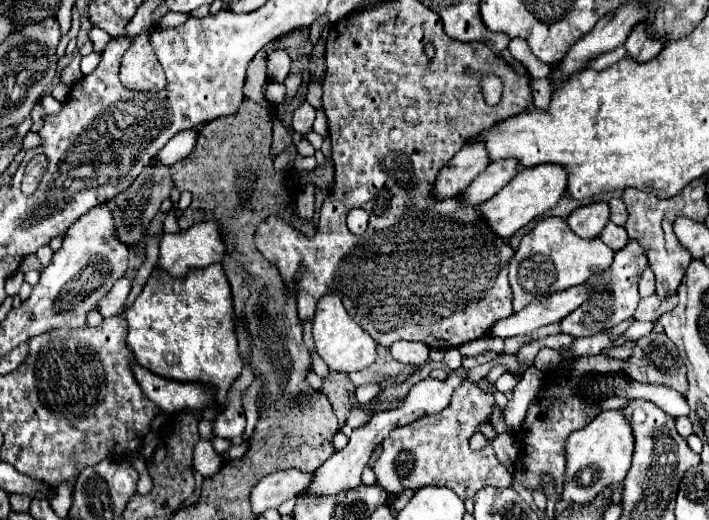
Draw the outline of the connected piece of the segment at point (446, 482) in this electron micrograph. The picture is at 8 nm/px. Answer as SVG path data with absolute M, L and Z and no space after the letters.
M502 366L492 368L486 376L486 382L490 384L488 390L482 390L476 382L466 382L456 392L456 398L452 398L452 404L440 414L424 416L410 426L392 430L392 434L382 442L384 450L374 464L378 484L388 494L402 494L406 488L418 490L422 486L444 486L454 490L462 500L474 498L474 494L486 486L510 486L512 474L496 460L492 446L478 452L472 452L468 446L470 438L478 434L484 424L490 424L490 416L496 408L494 382L504 372Z

